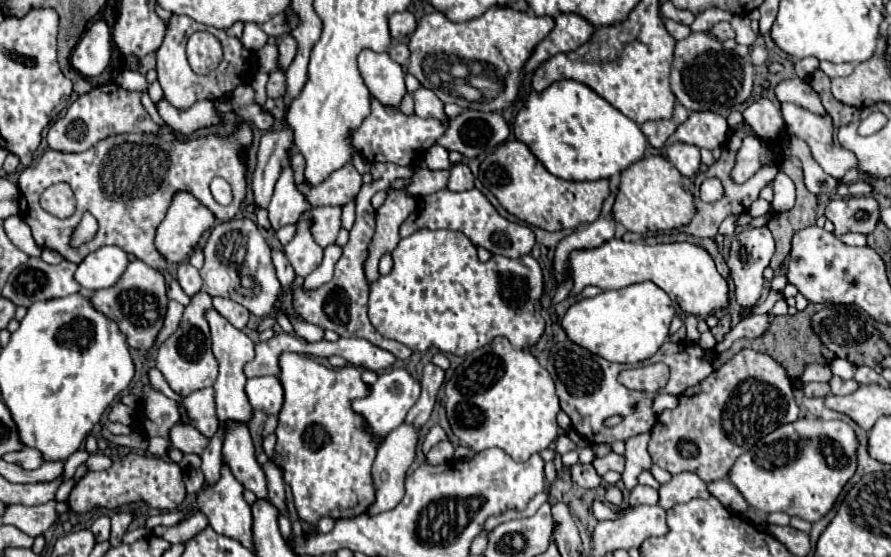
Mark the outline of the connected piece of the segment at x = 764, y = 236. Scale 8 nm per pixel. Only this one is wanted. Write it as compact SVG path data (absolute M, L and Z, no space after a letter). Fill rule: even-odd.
M761 226L761 228L745 228L745 230L739 230L735 236L733 236L733 242L731 242L731 254L727 258L727 264L729 264L729 270L731 270L731 278L735 282L735 296L737 296L737 302L741 306L751 306L757 302L757 298L761 296L761 290L763 290L763 270L769 266L769 260L775 252L775 240L771 236L771 232L767 230L767 226Z

